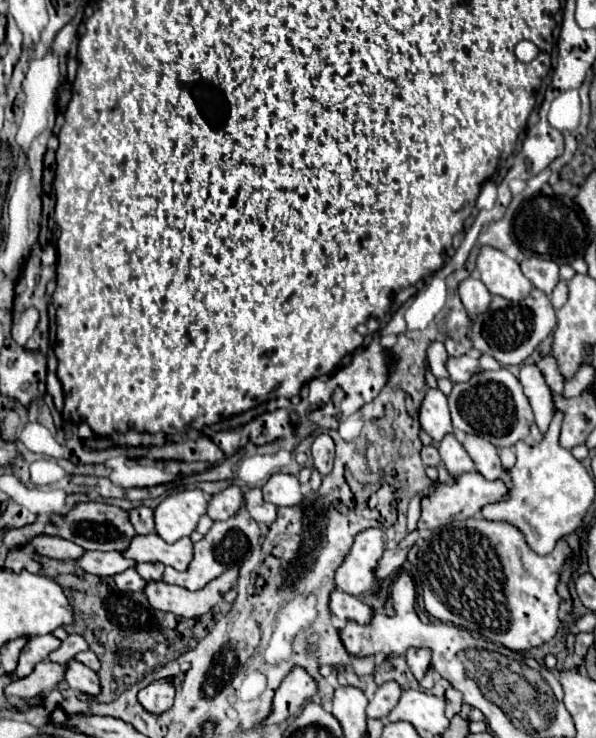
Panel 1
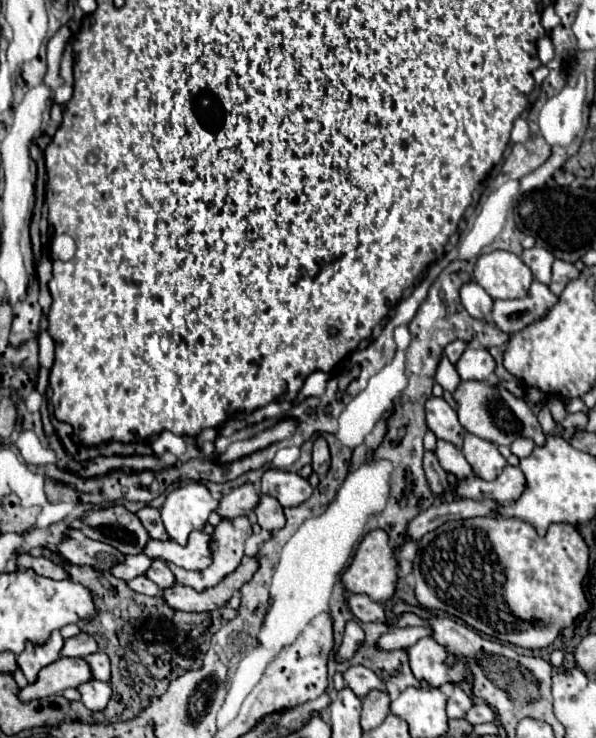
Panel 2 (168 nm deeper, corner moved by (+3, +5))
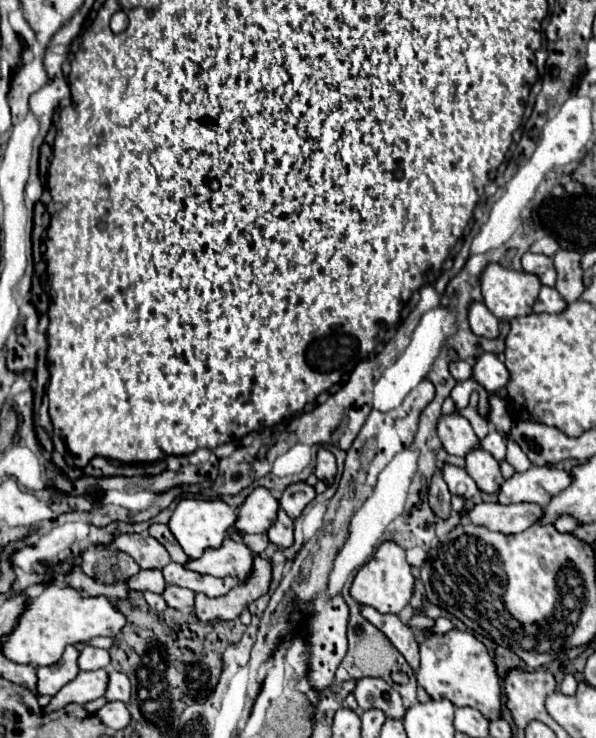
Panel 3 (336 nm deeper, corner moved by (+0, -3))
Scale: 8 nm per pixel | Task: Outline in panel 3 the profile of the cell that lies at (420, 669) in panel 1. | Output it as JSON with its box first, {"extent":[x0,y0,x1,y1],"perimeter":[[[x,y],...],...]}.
{"extent":[416,630,500,720],"perimeter":[[[450,630],[444,636],[430,636],[420,644],[420,668],[416,672],[418,686],[432,698],[448,698],[454,706],[470,706],[480,710],[488,720],[500,718],[500,684],[496,666],[486,646],[468,632]]]}

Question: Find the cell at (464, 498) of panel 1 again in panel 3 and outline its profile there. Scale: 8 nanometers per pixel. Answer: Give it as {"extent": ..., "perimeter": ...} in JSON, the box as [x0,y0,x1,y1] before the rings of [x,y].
{"extent":[498,466,572,506],"perimeter":[[[532,466],[526,472],[516,472],[512,478],[504,480],[498,492],[498,504],[532,502],[546,506],[552,496],[564,490],[572,482],[568,470],[552,470],[546,466]]]}

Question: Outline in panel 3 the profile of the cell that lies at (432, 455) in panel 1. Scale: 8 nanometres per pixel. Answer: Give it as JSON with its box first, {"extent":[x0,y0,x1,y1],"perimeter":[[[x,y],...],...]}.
{"extent":[428,470,450,518],"perimeter":[[[436,470],[436,474],[432,476],[430,492],[428,492],[428,502],[430,502],[430,508],[434,510],[436,516],[446,518],[450,514],[450,490],[448,490],[440,470]]]}

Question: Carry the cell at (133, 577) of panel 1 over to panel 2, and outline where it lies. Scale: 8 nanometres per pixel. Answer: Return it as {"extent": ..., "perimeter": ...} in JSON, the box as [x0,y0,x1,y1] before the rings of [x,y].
{"extent":[127,576,161,596],"perimeter":[[[137,576],[137,578],[129,580],[127,584],[131,590],[135,590],[139,594],[147,594],[147,596],[159,596],[159,592],[161,592],[159,586],[155,582],[151,582],[147,576]]]}

